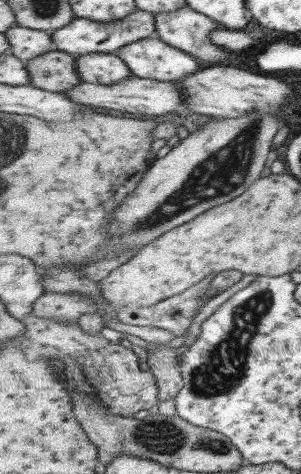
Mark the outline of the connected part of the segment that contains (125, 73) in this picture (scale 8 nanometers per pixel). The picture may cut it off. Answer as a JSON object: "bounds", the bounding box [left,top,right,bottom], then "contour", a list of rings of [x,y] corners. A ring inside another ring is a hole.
{"bounds":[77,52,133,85],"contour":[[[93,52],[77,57],[77,70],[83,82],[111,85],[133,77],[125,60],[117,53]]]}

